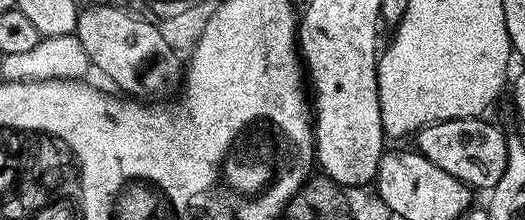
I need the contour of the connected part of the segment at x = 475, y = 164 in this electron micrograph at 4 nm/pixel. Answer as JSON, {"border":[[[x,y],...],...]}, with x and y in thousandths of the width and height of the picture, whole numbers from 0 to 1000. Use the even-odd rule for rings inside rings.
{"border":[[[924,532],[861,541],[859,550],[813,568],[792,600],[792,682],[806,714],[813,714],[813,732],[821,732],[821,750],[836,750],[836,768],[844,768],[844,786],[859,786],[859,805],[867,805],[876,832],[884,832],[888,850],[895,859],[907,859],[907,850],[935,859],[943,841],[950,841],[950,805],[958,805],[958,768],[966,768],[970,655],[966,614],[960,614],[943,564],[930,559],[928,545],[930,536]]]}

